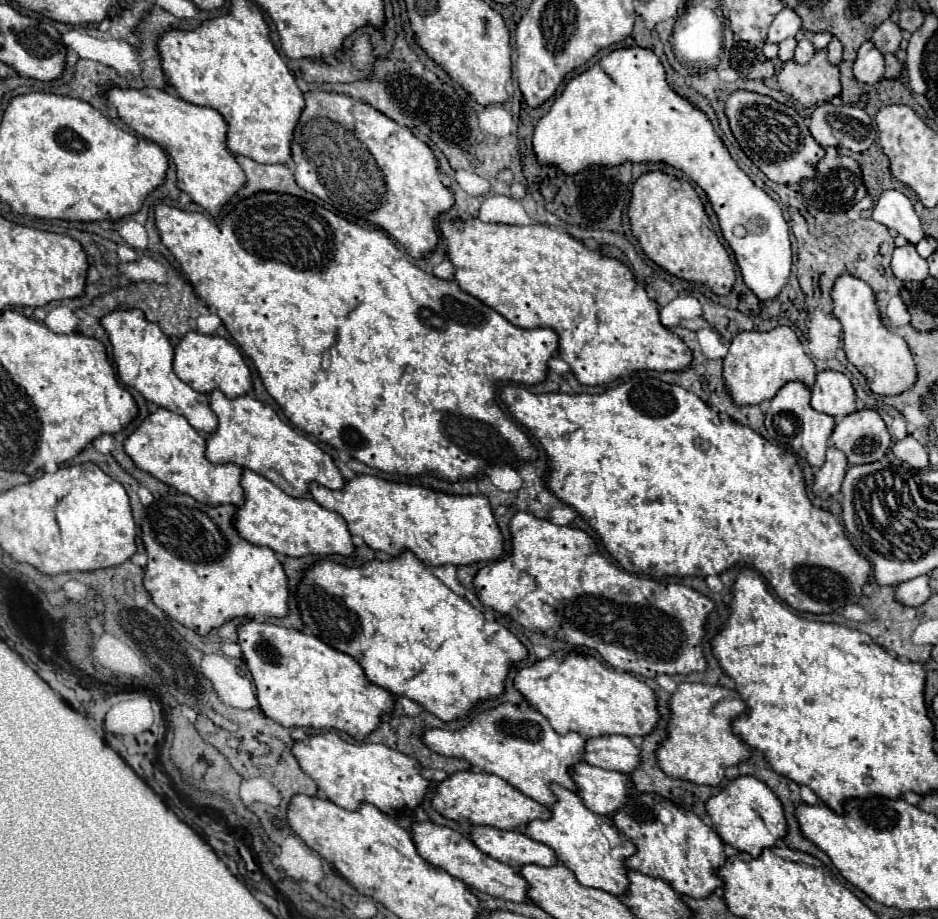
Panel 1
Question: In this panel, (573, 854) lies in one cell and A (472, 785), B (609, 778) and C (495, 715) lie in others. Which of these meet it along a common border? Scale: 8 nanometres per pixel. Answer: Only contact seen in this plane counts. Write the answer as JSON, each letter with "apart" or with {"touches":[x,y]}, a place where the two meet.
{"A":{"touches":[539,818]},"B":{"touches":[587,807]},"C":{"touches":[561,786]}}

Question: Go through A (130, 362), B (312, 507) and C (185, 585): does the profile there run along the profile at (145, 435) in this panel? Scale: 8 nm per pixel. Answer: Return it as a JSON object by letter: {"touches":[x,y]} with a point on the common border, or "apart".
{"A":{"touches":[183,416]},"B":{"touches":[242,489]},"C":{"touches":[201,501]}}

